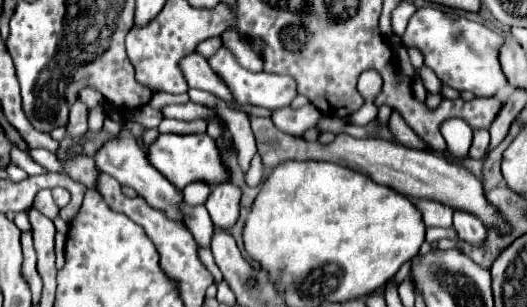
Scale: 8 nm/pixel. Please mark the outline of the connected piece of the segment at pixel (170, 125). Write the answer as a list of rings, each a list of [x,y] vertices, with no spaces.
[[[163,120],[159,124],[159,132],[165,134],[165,132],[171,132],[171,134],[203,134],[207,130],[207,120]]]

